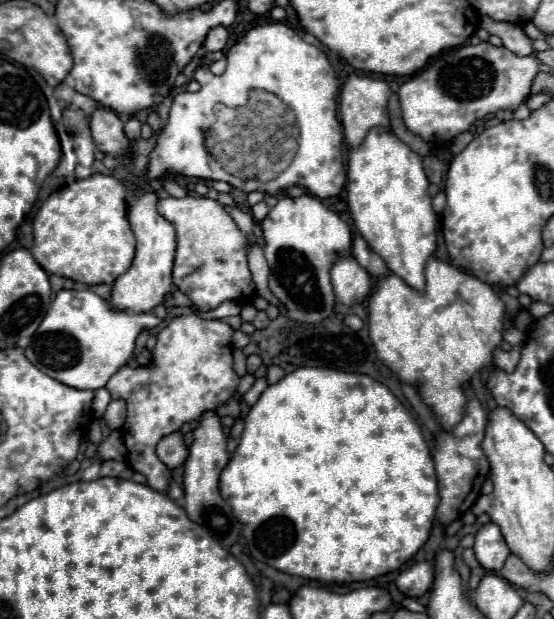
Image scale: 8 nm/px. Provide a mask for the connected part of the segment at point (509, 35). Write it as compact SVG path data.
M482 16L480 26L484 30L488 30L492 36L498 36L502 40L502 44L518 56L528 56L528 54L534 52L534 48L530 44L530 38L524 34L524 30L518 24L498 22L498 20L492 20L488 16Z

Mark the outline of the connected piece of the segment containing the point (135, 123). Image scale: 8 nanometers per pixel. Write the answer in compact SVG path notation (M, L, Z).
M128 118L126 120L126 124L124 124L124 132L126 132L126 136L128 136L128 140L138 140L140 138L140 120L138 118Z

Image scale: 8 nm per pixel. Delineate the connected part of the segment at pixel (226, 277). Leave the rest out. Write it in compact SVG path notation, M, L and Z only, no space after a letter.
M184 196L184 198L164 198L158 200L158 212L176 226L178 248L174 260L174 284L190 298L198 312L208 312L218 308L226 300L246 304L254 294L256 286L248 270L248 236L236 226L232 216L212 198L204 196Z

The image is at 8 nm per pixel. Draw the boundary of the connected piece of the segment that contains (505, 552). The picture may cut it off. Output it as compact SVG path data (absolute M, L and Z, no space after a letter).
M494 522L484 524L476 532L476 542L474 542L474 554L476 560L492 572L498 572L504 566L504 560L510 556L510 548L502 538L500 528Z

